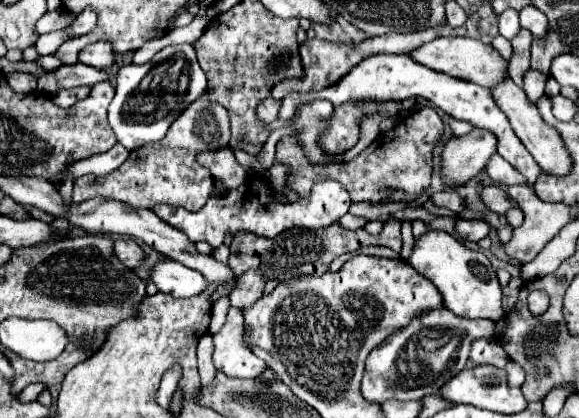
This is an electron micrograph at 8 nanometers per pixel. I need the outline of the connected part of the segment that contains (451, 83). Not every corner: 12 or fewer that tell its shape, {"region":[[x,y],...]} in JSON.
{"region":[[372,55],[332,87],[290,93],[308,101],[422,97],[494,133],[498,153],[534,187],[536,161],[490,89],[436,73],[410,55]]}

